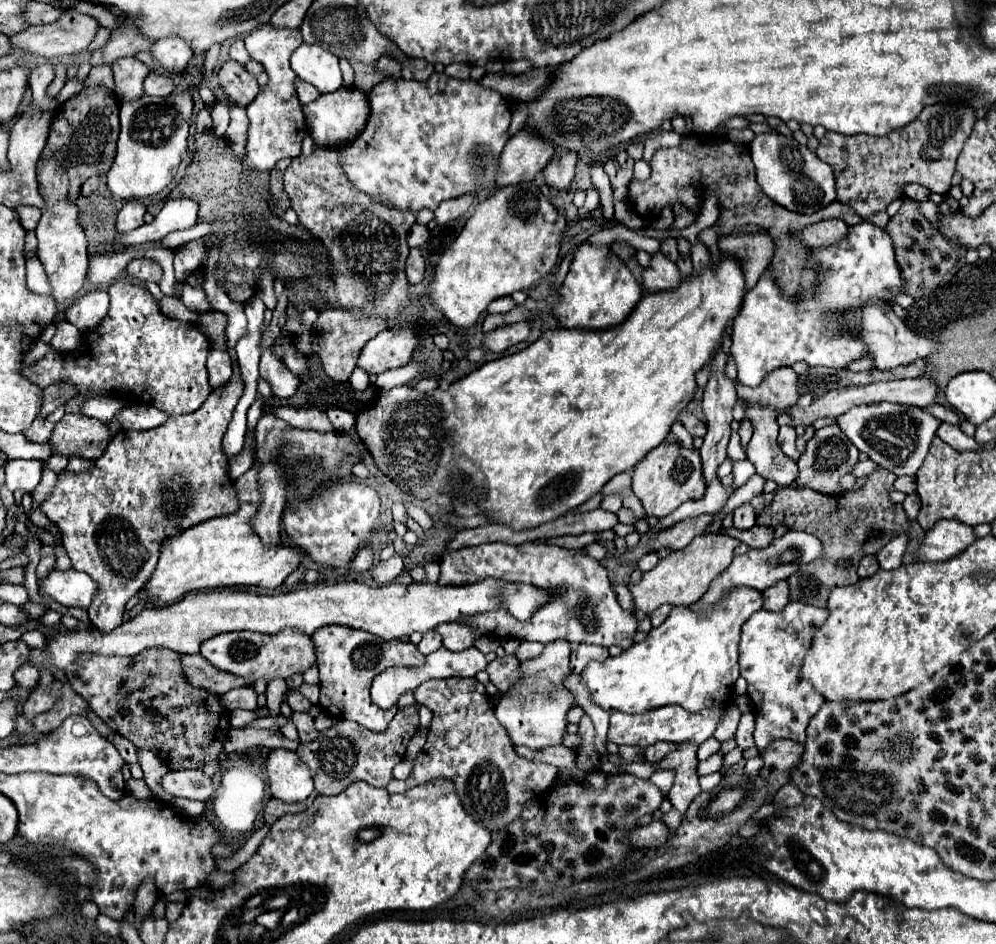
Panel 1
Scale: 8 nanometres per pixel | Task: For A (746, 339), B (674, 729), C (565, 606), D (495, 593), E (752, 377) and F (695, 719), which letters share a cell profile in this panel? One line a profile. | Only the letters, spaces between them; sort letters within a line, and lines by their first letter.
A E
B F
C
D

